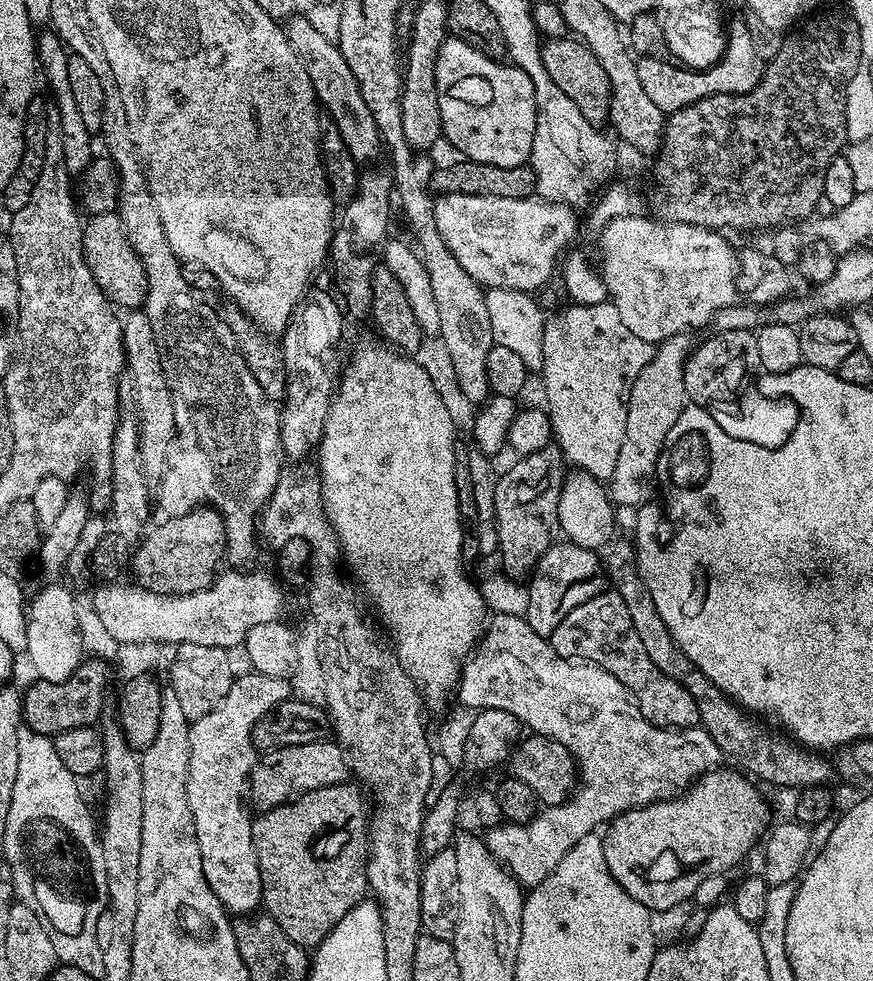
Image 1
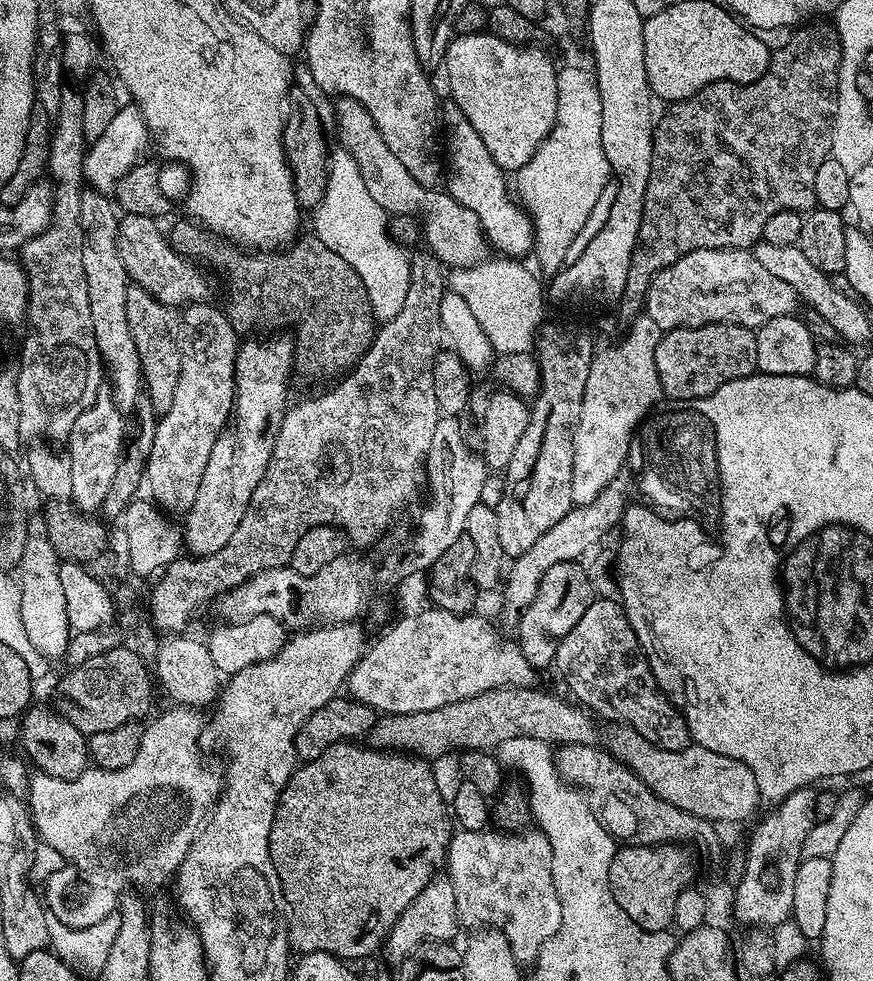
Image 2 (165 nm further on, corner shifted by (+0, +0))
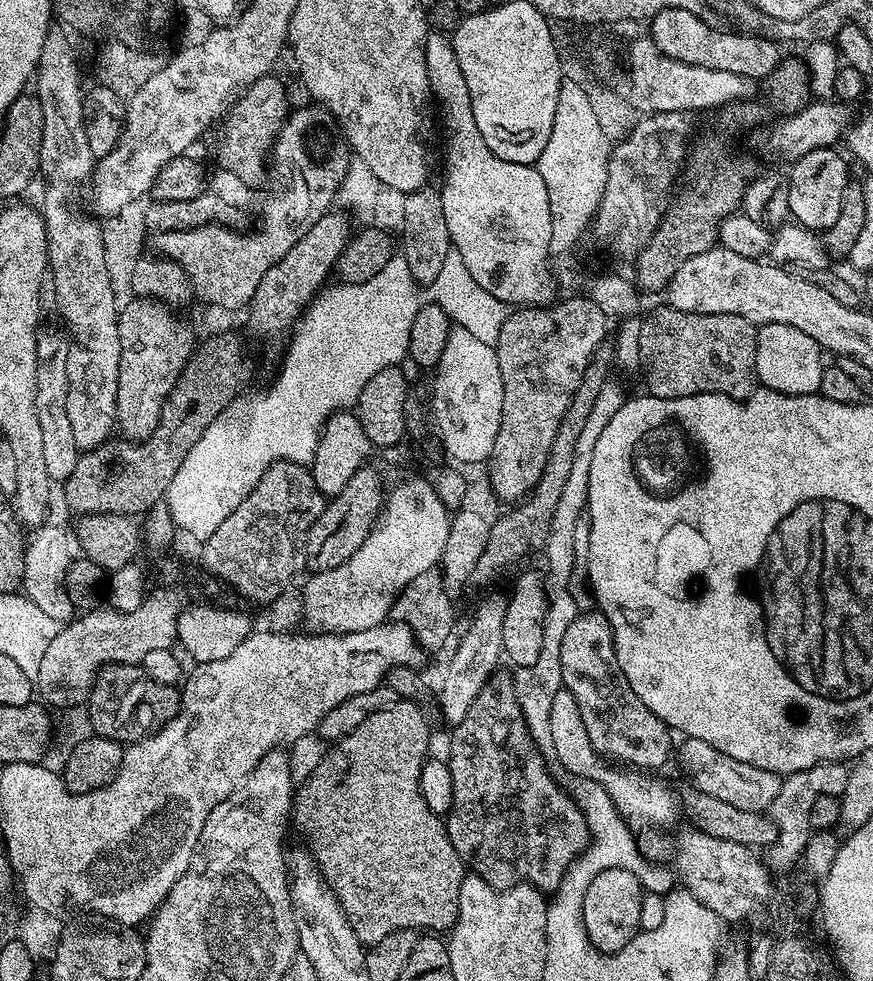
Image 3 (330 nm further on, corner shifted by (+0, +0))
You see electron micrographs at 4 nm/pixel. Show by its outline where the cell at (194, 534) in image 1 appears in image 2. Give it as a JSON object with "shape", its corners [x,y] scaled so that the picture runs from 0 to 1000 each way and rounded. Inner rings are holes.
{"shape":[[[325,343],[289,346],[293,345],[281,346],[284,348],[270,356],[270,408],[266,412],[263,431],[252,439],[241,459],[241,471],[236,471],[236,479],[231,479],[222,516],[215,518],[208,530],[208,555],[222,567],[239,567],[263,552],[305,479],[323,434],[330,382],[337,379],[336,348]]]}

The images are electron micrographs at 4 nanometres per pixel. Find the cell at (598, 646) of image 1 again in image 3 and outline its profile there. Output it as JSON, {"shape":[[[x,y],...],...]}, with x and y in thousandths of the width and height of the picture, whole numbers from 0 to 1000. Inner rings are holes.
{"shape":[[[685,622],[675,623],[672,626],[661,627],[653,638],[648,638],[648,646],[644,650],[644,700],[662,716],[662,724],[667,728],[667,740],[669,748],[676,752],[678,762],[686,771],[702,773],[707,771],[716,775],[716,780],[729,785],[751,785],[765,775],[765,770],[771,770],[771,747],[765,739],[759,738],[746,724],[726,707],[726,703],[719,698],[718,693],[710,687],[710,681],[706,678],[706,663],[701,660],[701,639],[696,637],[696,631]]]}

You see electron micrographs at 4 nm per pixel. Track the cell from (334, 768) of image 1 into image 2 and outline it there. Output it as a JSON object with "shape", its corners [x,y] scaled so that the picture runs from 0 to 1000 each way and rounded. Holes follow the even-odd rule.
{"shape":[[[578,699],[557,703],[552,707],[543,707],[543,712],[529,712],[529,716],[515,716],[511,720],[502,720],[502,724],[475,726],[474,728],[456,728],[455,730],[436,729],[431,739],[422,746],[420,757],[432,765],[448,765],[459,769],[471,769],[482,773],[509,771],[521,762],[526,765],[567,765],[575,756],[595,750],[607,750],[625,754],[633,760],[643,758],[666,758],[679,760],[683,755],[683,740],[679,731],[661,717],[649,718],[639,709],[628,705],[617,705],[617,700],[588,701]]]}

